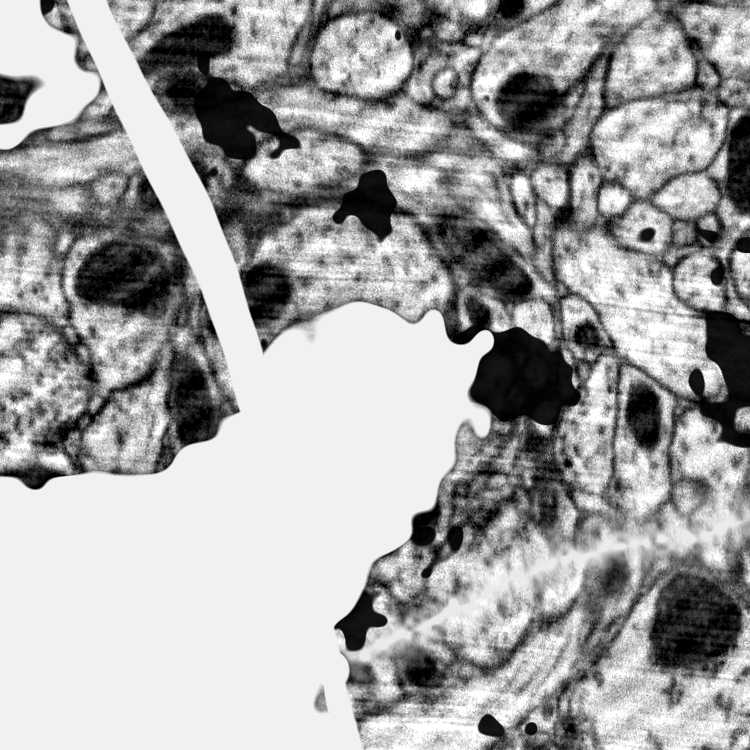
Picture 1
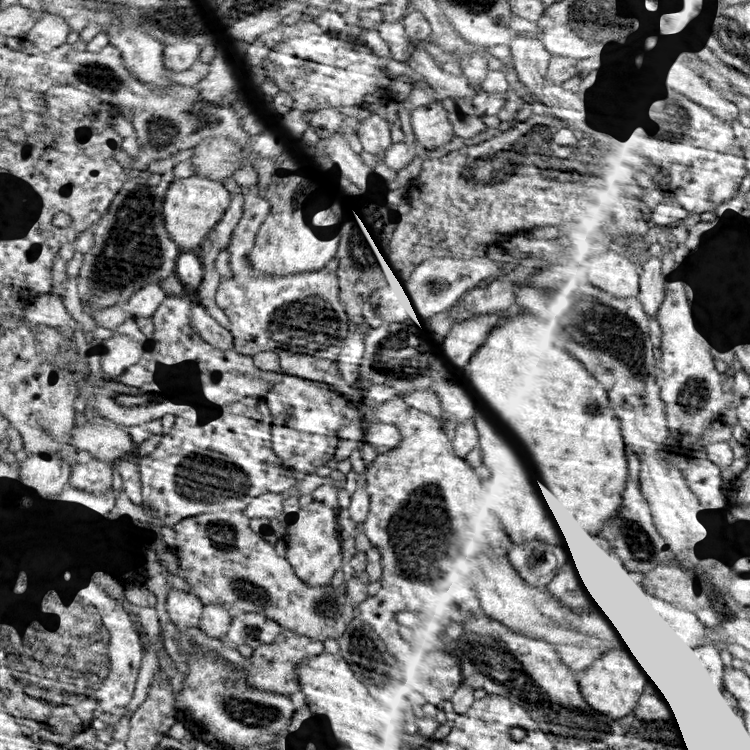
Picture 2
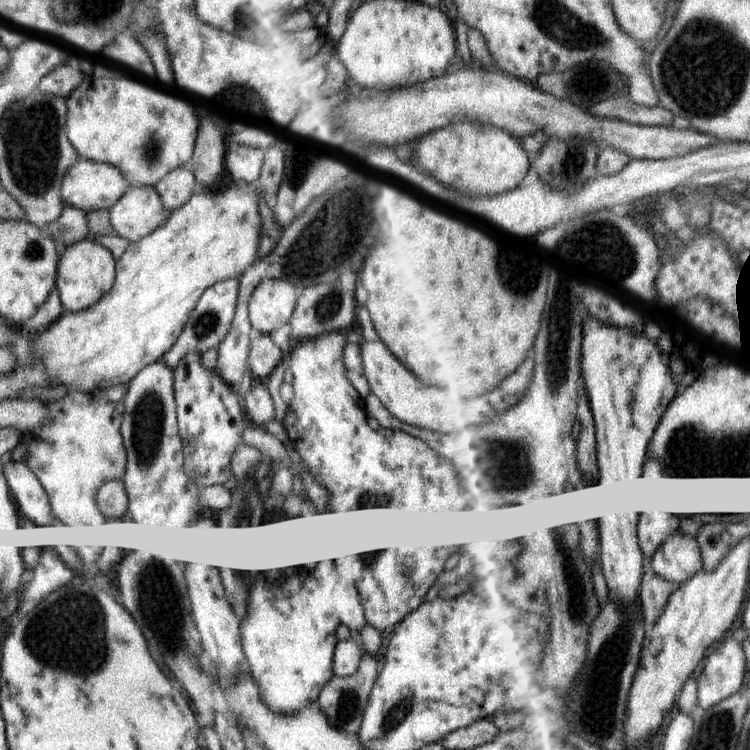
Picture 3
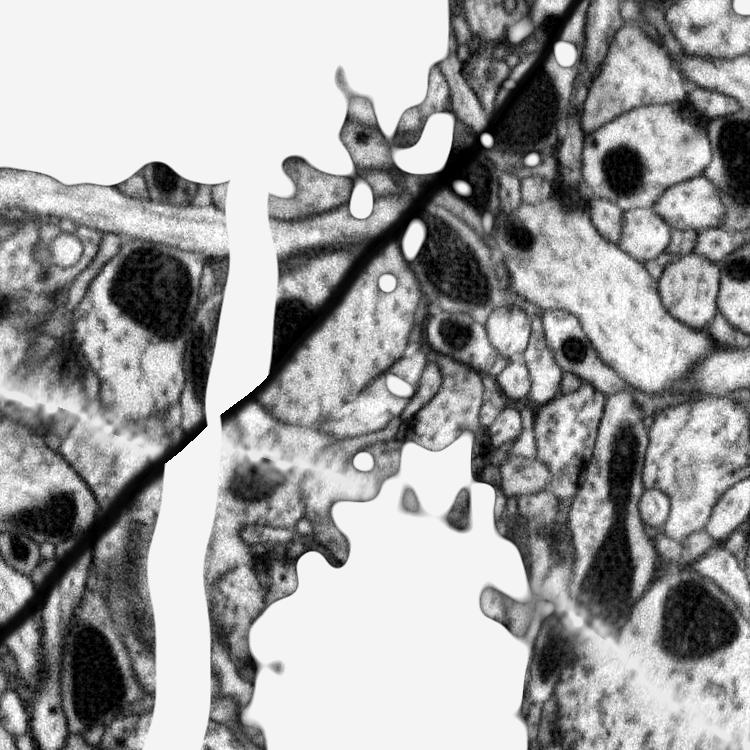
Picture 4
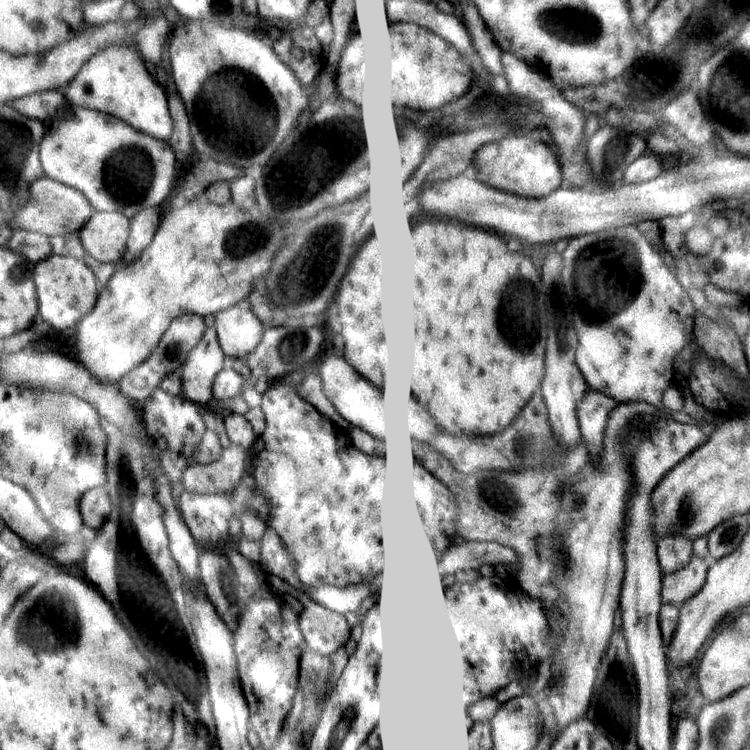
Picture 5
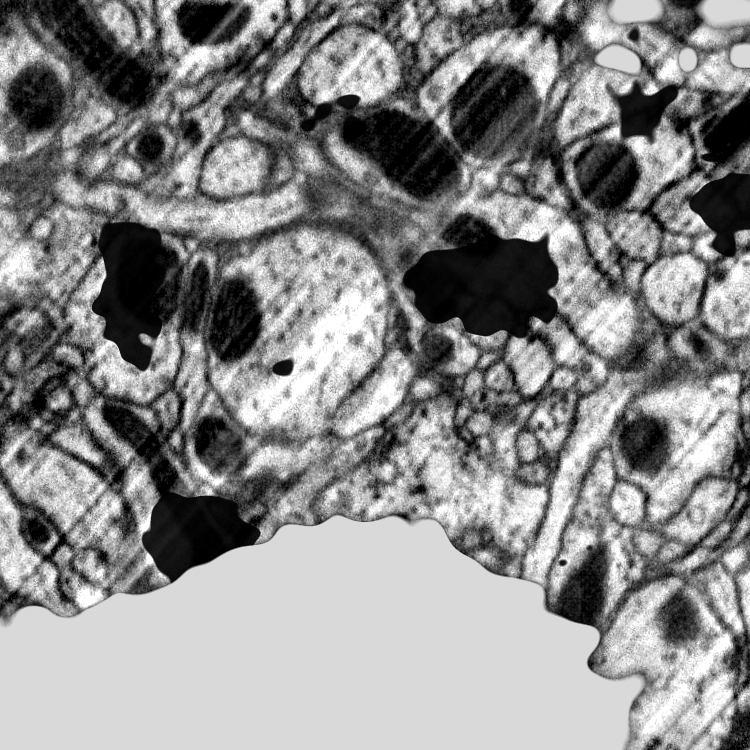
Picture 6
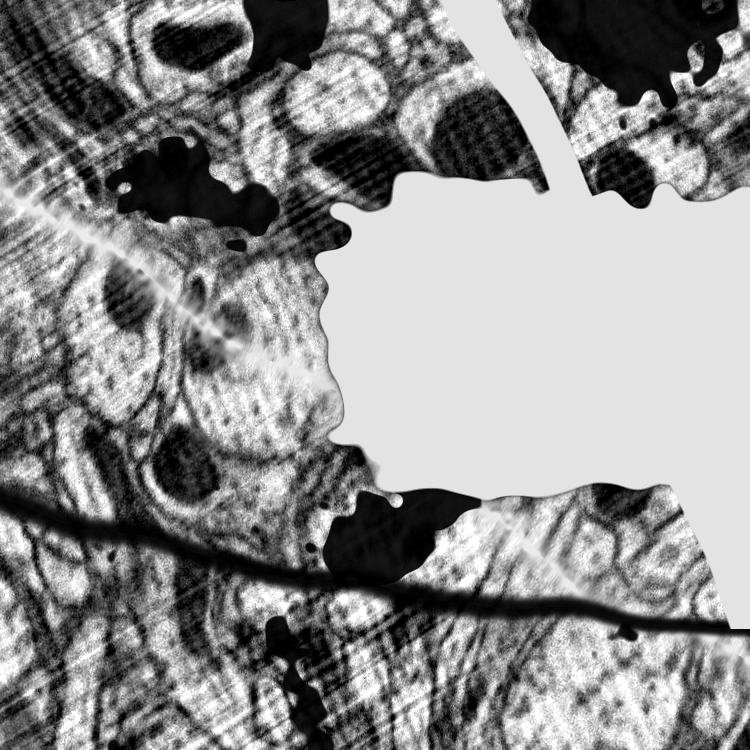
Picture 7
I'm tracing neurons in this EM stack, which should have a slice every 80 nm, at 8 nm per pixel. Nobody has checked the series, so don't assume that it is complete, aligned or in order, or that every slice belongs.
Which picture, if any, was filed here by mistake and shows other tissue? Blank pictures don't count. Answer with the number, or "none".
2

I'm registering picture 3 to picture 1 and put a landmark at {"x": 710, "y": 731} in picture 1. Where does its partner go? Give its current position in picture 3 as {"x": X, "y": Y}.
{"x": 47, "y": 744}

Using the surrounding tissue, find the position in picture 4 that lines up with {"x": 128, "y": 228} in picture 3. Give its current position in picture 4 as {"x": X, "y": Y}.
{"x": 648, "y": 248}

